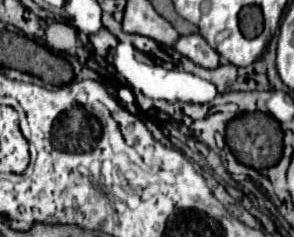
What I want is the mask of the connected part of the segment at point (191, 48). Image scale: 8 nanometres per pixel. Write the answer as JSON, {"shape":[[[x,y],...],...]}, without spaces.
{"shape":[[[200,34],[182,36],[174,48],[182,56],[186,56],[188,60],[192,60],[194,64],[198,64],[202,68],[218,68],[218,60],[220,60],[218,52],[214,48],[210,48],[208,42]]]}

